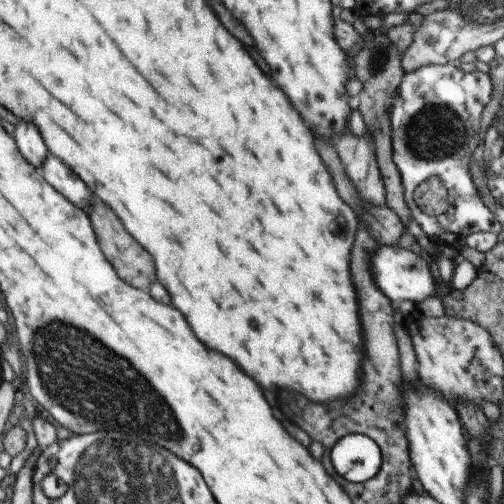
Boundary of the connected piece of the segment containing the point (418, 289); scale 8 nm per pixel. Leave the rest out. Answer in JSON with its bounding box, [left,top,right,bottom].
[369,245,436,305]

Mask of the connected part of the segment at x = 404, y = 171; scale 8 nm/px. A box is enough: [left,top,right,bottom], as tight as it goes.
[389,64,500,250]

